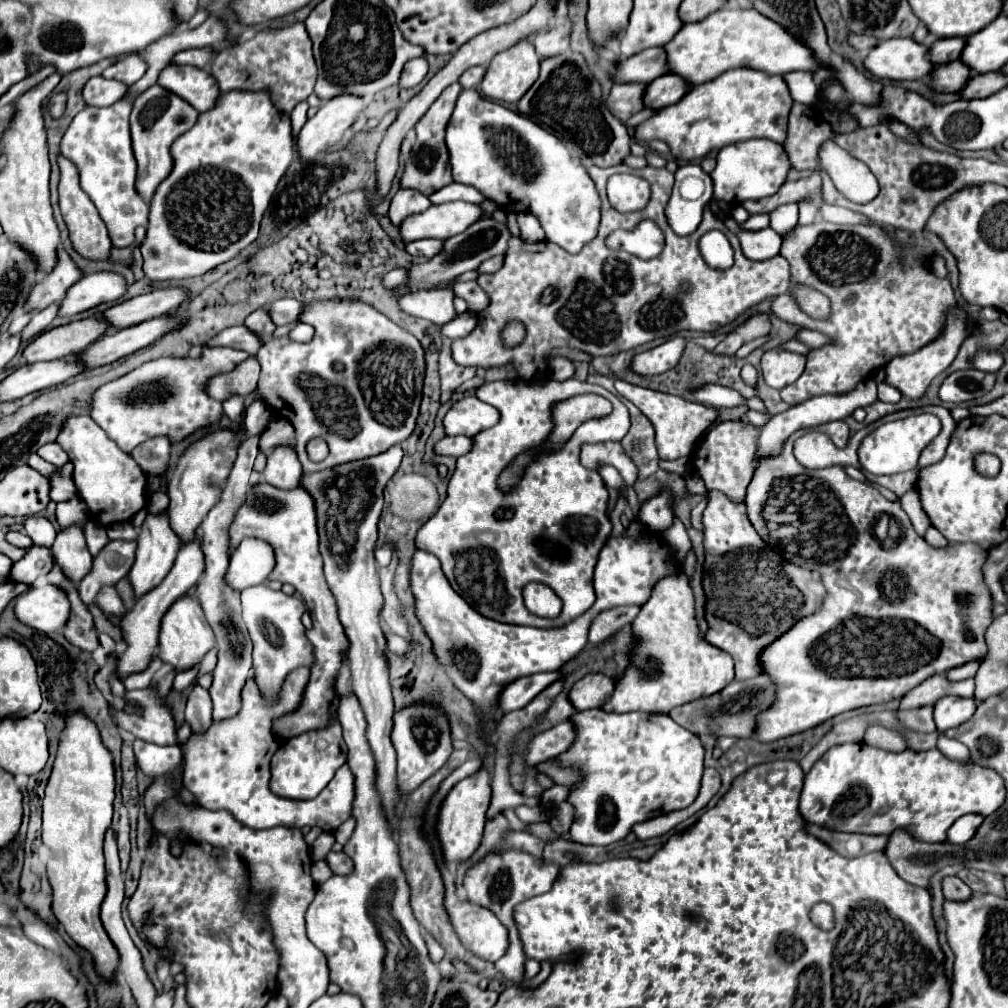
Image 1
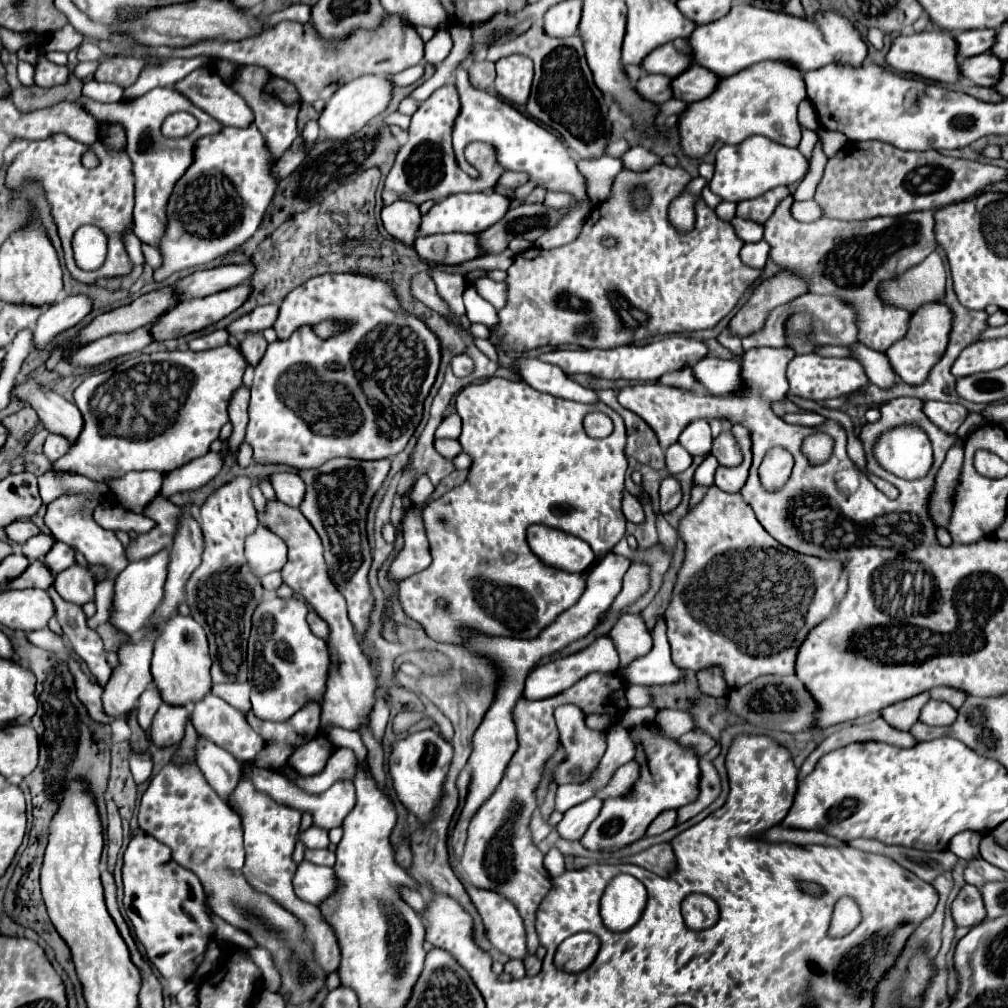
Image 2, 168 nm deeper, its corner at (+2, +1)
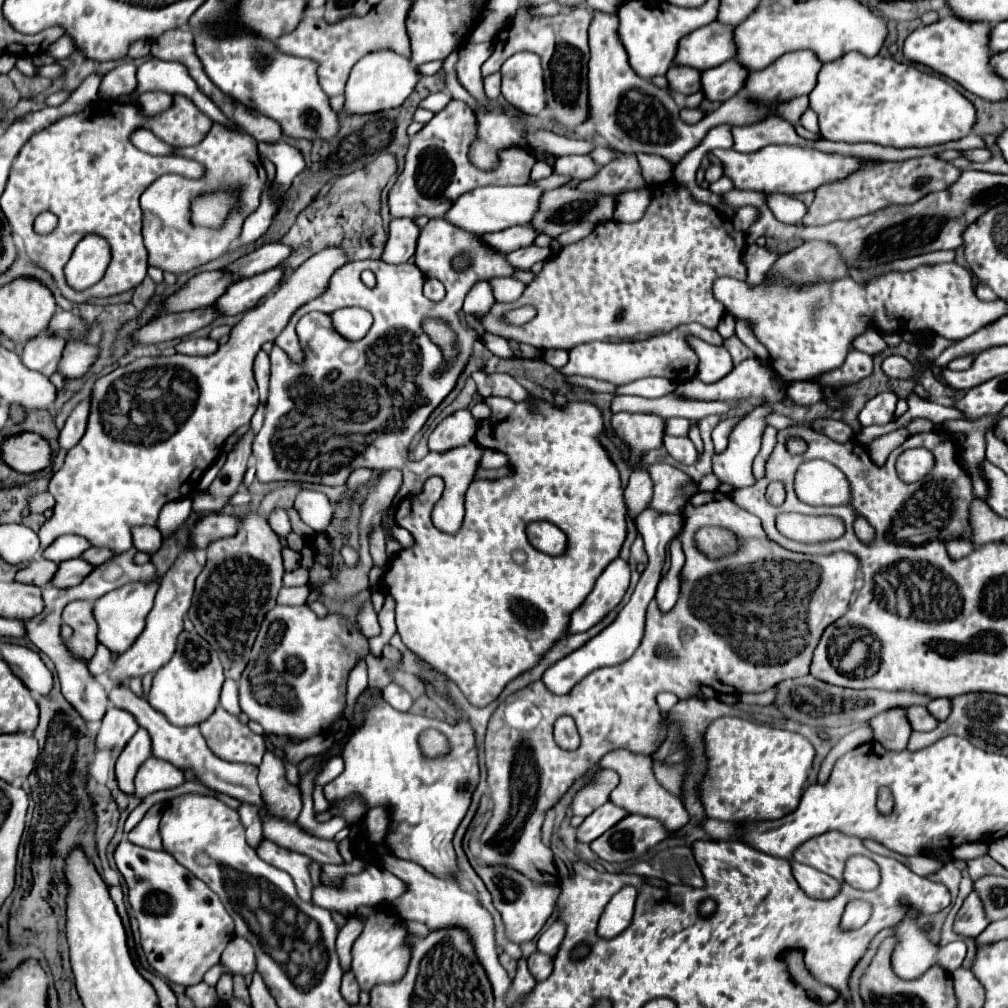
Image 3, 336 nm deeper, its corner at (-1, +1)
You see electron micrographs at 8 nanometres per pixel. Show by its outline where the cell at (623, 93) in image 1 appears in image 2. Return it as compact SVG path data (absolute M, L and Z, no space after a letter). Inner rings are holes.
M644 75L638 83L636 83L638 93L652 101L652 103L666 103L668 99L672 99L672 77L666 75Z

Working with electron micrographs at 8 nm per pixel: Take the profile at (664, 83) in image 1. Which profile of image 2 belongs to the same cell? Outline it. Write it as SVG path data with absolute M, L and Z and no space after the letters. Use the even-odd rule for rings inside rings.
M692 65L688 71L684 71L682 75L678 75L672 81L674 97L682 99L686 103L702 101L716 89L720 79L722 79L720 75L708 71L708 69L700 67L700 65Z

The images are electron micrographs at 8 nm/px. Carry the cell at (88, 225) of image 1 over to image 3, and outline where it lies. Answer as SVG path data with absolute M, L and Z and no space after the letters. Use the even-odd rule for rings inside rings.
M175 95L175 107L155 119L143 119L137 105L127 107L115 99L103 99L91 103L79 115L59 119L59 123L35 133L23 145L1 195L1 209L13 233L23 239L29 259L53 273L63 297L85 303L91 297L109 297L137 287L147 275L147 251L141 237L141 193L163 173L179 173L190 178L203 176L203 165L191 159L143 153L131 145L129 135L135 129L149 129L167 145L189 147L199 143L211 125L213 121L183 95ZM45 211L53 213L59 223L55 231L39 235L33 223ZM87 233L97 233L109 241L111 265L99 283L85 291L75 291L67 285L63 269L75 245Z

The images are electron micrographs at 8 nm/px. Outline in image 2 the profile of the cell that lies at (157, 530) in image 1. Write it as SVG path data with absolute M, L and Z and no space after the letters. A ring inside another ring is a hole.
M158 551L156 555L130 563L114 581L114 597L110 607L108 623L122 631L124 635L132 637L144 629L144 623L152 617L154 609L160 605L164 597L164 581L166 581L166 567L168 567L168 551Z

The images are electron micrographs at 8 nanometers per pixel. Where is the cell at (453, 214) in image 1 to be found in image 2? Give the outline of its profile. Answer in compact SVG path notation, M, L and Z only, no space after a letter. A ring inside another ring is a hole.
M456 193L452 197L446 197L442 201L438 201L424 217L422 217L422 225L420 231L424 235L432 235L438 233L480 233L486 231L488 227L492 227L492 223L500 221L506 213L508 213L510 201L504 195L498 193Z

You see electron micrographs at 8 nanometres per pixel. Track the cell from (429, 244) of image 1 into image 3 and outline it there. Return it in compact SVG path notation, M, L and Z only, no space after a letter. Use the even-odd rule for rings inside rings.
M509 227L497 233L487 233L481 235L481 243L487 243L487 247L491 247L493 251L499 251L503 255L517 251L521 247L527 247L533 243L535 239L535 231L531 231L531 227Z

